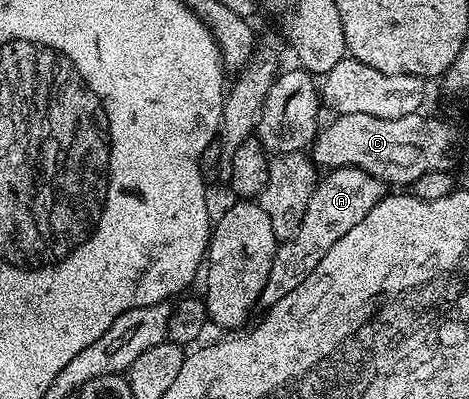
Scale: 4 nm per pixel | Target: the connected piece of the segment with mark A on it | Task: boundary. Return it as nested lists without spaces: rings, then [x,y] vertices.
[[[352,165],[330,170],[326,176],[324,181],[322,178],[316,184],[297,231],[276,248],[273,267],[259,296],[260,306],[273,306],[277,299],[285,299],[293,287],[301,287],[313,267],[325,259],[325,251],[329,251],[329,247],[333,247],[341,235],[357,227],[357,223],[361,223],[361,219],[365,219],[365,215],[369,215],[369,211],[373,211],[373,207],[377,207],[377,203],[385,196],[384,182]]]

